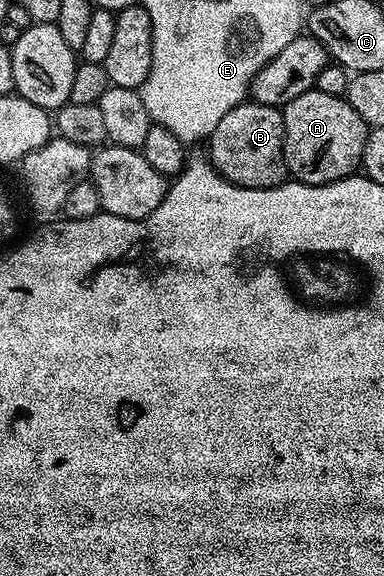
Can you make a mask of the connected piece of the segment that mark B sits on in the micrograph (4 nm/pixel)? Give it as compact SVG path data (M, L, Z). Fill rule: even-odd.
M246 101L215 125L213 134L207 140L207 158L214 169L227 181L247 189L267 189L280 187L286 182L285 154L285 117L282 108Z

